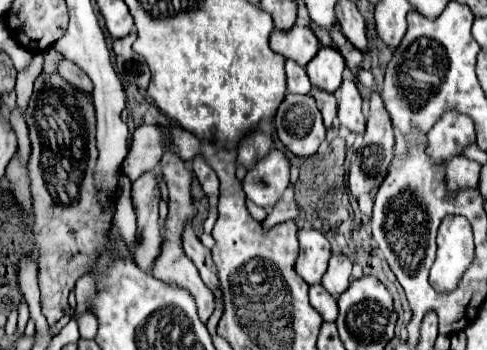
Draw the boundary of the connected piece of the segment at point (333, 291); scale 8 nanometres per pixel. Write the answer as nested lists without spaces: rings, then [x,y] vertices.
[[[333,254],[329,260],[329,268],[321,280],[321,286],[333,296],[339,298],[349,288],[353,262],[345,254]]]

